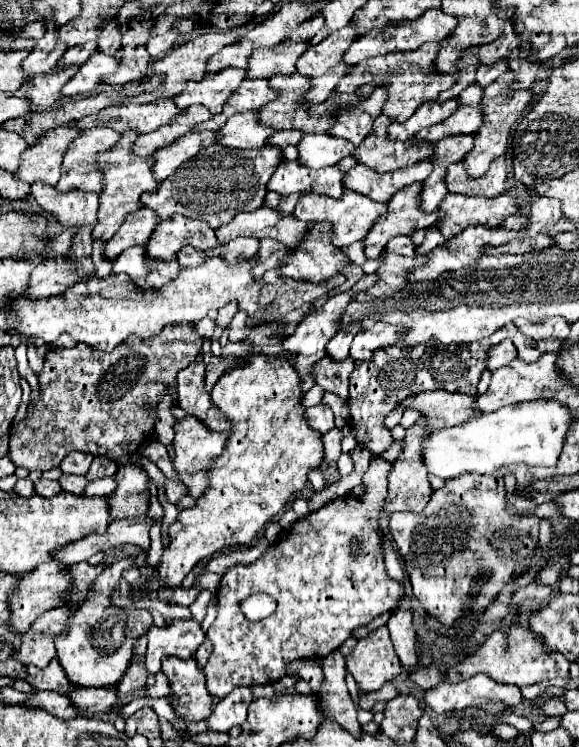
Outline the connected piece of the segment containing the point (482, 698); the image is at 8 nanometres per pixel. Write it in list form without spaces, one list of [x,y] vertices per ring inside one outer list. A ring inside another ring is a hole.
[[[476,675],[458,683],[440,681],[436,689],[428,689],[426,705],[436,713],[472,709],[484,703],[504,703],[516,707],[522,701],[522,691],[516,685],[500,685],[490,677]]]

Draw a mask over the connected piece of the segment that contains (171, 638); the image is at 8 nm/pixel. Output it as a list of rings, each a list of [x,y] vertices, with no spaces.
[[[196,619],[174,621],[168,627],[152,625],[148,629],[148,653],[146,669],[150,673],[160,671],[160,663],[166,655],[176,655],[180,659],[190,659],[196,649],[204,643],[204,631]]]

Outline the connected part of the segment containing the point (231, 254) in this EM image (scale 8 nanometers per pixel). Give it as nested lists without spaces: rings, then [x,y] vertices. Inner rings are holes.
[[[236,237],[222,249],[224,249],[224,257],[228,261],[234,261],[238,257],[254,257],[260,249],[260,241],[256,241],[252,237]]]

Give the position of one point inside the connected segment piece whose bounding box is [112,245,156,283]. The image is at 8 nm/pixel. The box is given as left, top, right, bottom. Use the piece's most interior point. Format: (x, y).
(132, 262)

